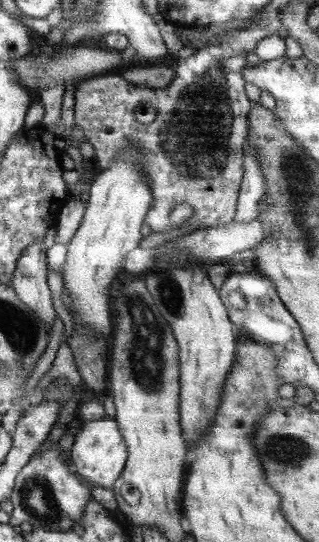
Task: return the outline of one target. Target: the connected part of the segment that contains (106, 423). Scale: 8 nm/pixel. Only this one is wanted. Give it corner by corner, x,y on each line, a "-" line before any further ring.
104,416
99,421
85,422
81,433
74,438
71,457
78,477
103,488
113,489
117,480
121,478
129,458
128,445
123,439
122,430
116,418
112,420

